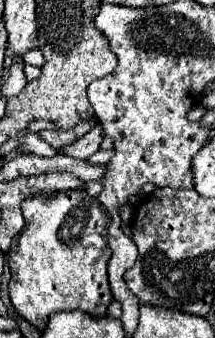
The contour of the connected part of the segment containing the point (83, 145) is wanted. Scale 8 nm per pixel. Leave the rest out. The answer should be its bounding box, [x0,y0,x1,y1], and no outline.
[60,124,104,160]

